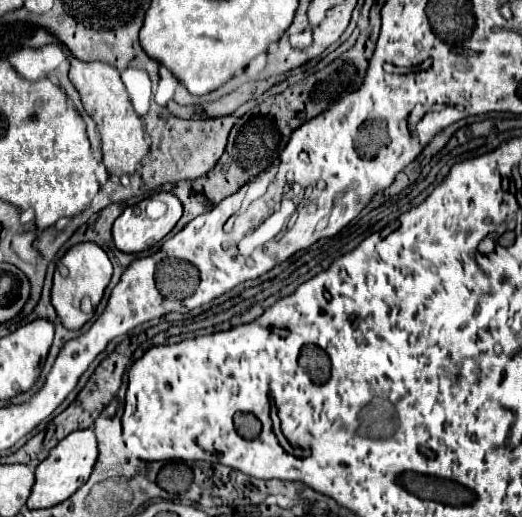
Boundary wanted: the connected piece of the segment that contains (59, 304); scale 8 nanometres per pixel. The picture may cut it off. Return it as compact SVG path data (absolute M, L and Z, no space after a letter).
M79 243L61 257L53 275L51 303L63 327L81 329L93 317L97 305L103 299L105 287L111 281L111 273L113 273L113 265L107 253L101 247L95 247L95 243Z

